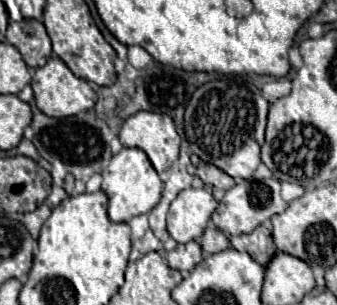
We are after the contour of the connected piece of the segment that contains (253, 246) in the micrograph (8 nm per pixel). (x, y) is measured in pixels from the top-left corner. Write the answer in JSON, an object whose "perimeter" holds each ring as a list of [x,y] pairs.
{"perimeter":[[[271,218],[260,226],[256,227],[249,234],[240,234],[229,236],[230,244],[238,251],[248,252],[254,260],[265,266],[277,253],[276,246],[273,242]]]}

